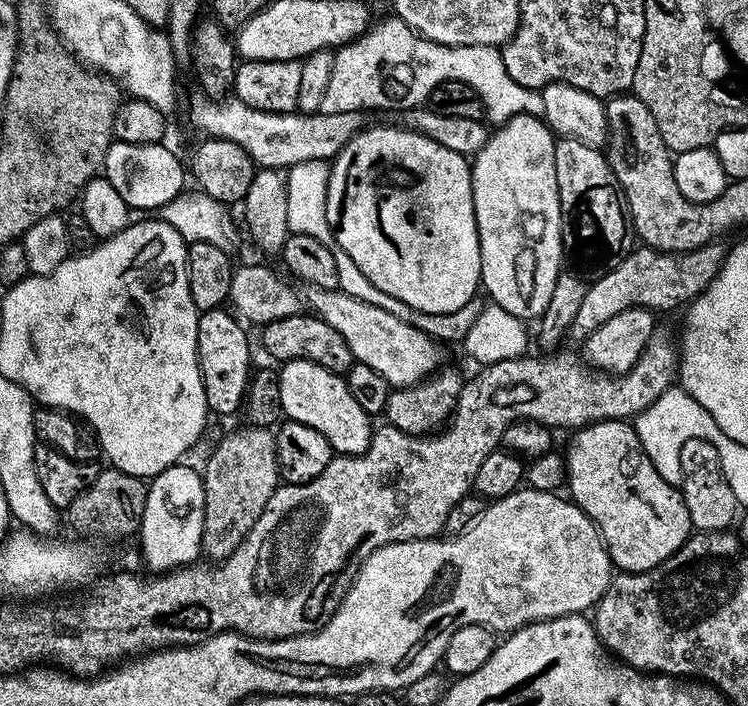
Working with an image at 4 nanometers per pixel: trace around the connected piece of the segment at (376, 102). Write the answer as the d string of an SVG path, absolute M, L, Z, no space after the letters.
M397 18L373 23L363 36L335 53L334 70L324 102L333 112L419 108L428 95L447 80L470 85L482 98L487 115L493 116L496 122L521 114L543 117L540 92L513 75L502 62L499 47L471 44L451 48L449 44L436 44Z

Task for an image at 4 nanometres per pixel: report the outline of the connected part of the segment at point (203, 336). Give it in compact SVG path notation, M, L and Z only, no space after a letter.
M218 307L209 312L200 312L198 362L209 413L232 416L236 411L241 411L254 363L252 364L252 348L248 345L247 334L244 333L245 325L231 311L224 311L223 307Z

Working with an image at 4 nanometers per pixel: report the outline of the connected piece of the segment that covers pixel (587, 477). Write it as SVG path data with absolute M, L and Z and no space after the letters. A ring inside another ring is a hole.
M600 420L596 424L585 424L573 436L576 437L569 442L568 452L566 451L566 489L568 488L569 492L567 495L572 503L578 505L596 523L596 529L600 531L600 537L604 540L605 548L608 549L608 557L611 558L617 569L625 572L651 572L666 558L673 556L688 541L689 536L693 535L690 510L686 510L686 502L681 489L677 485L666 482L666 478L662 478L662 474L658 474L658 470L654 470L654 462L650 462L650 458L644 453L642 442L631 423L622 420Z

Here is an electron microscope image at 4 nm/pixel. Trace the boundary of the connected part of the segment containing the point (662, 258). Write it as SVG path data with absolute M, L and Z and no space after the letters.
M713 242L689 252L659 252L657 248L640 246L637 252L629 251L605 276L587 285L585 297L579 304L578 314L569 326L567 335L571 338L573 336L576 342L583 342L590 334L594 334L594 330L598 330L598 326L610 322L614 314L622 314L622 310L646 308L660 313L668 312L671 308L683 309L691 304L698 294L702 294L706 286L710 286L710 282L714 282L714 278L720 273L720 265L723 264L726 255L725 249L720 249L720 246L719 243Z

